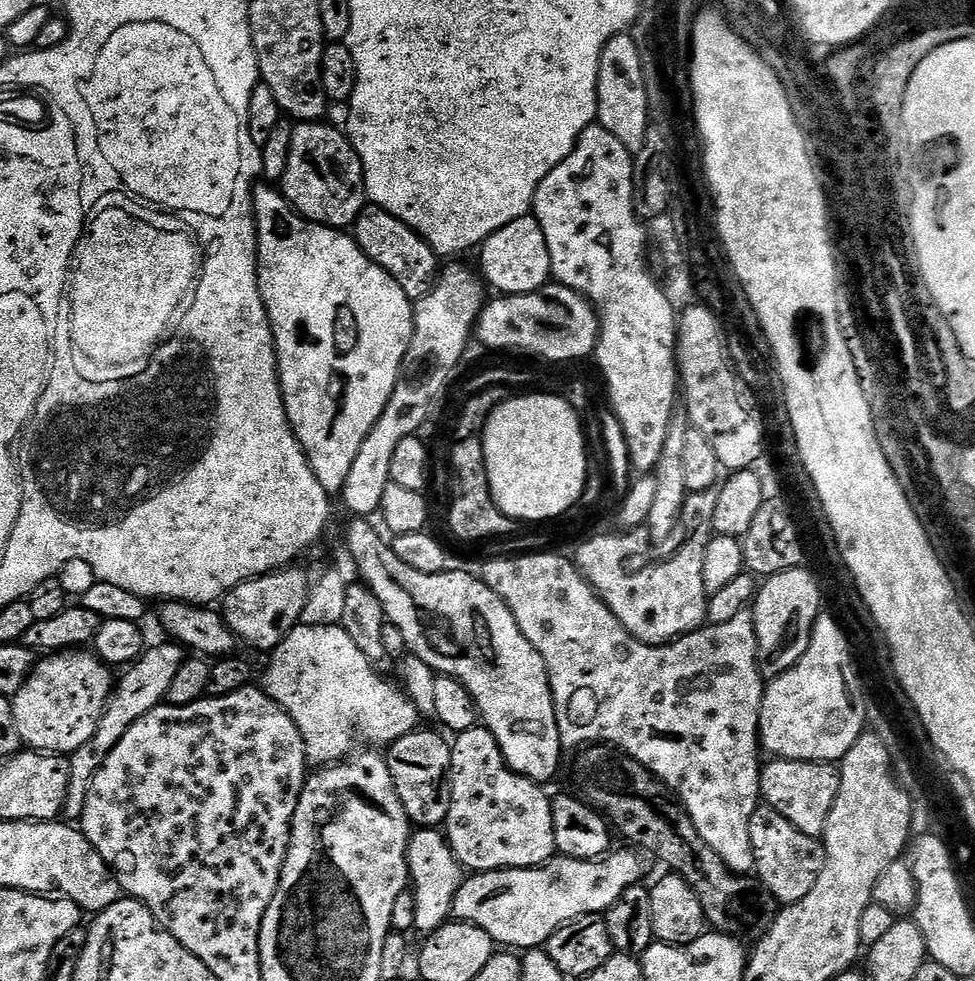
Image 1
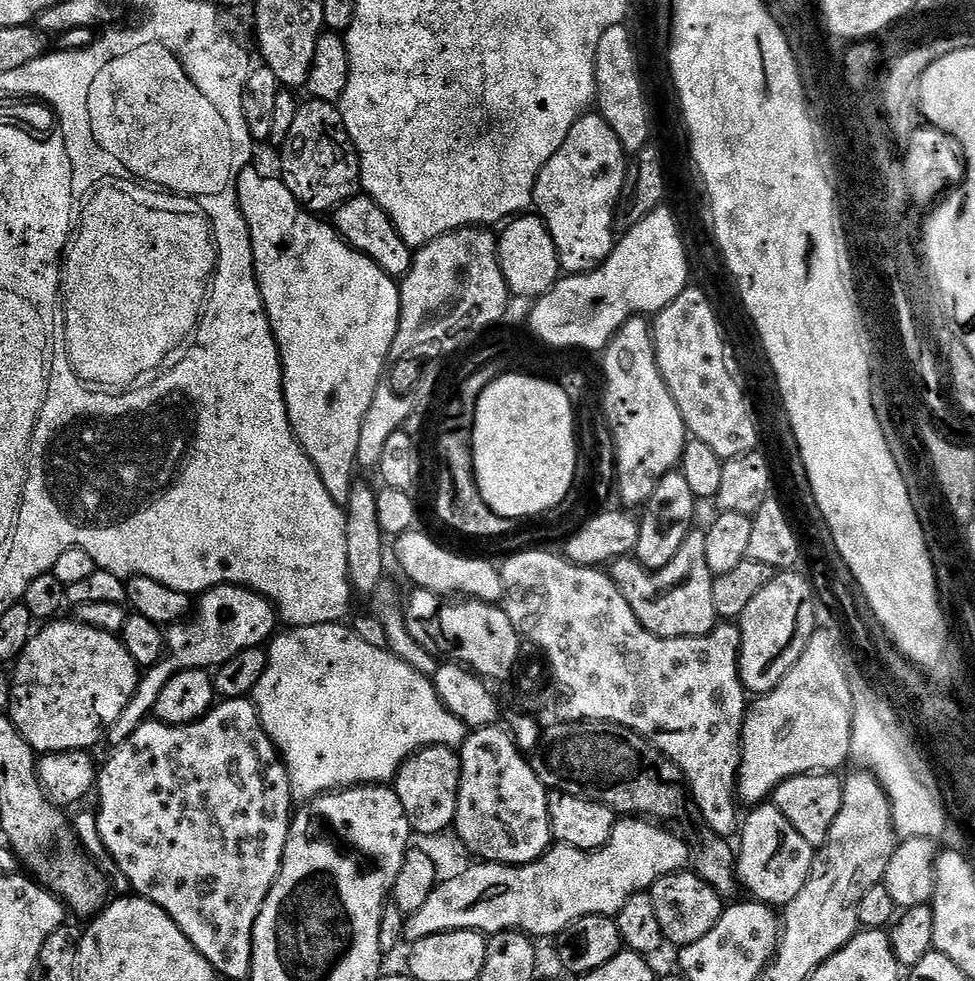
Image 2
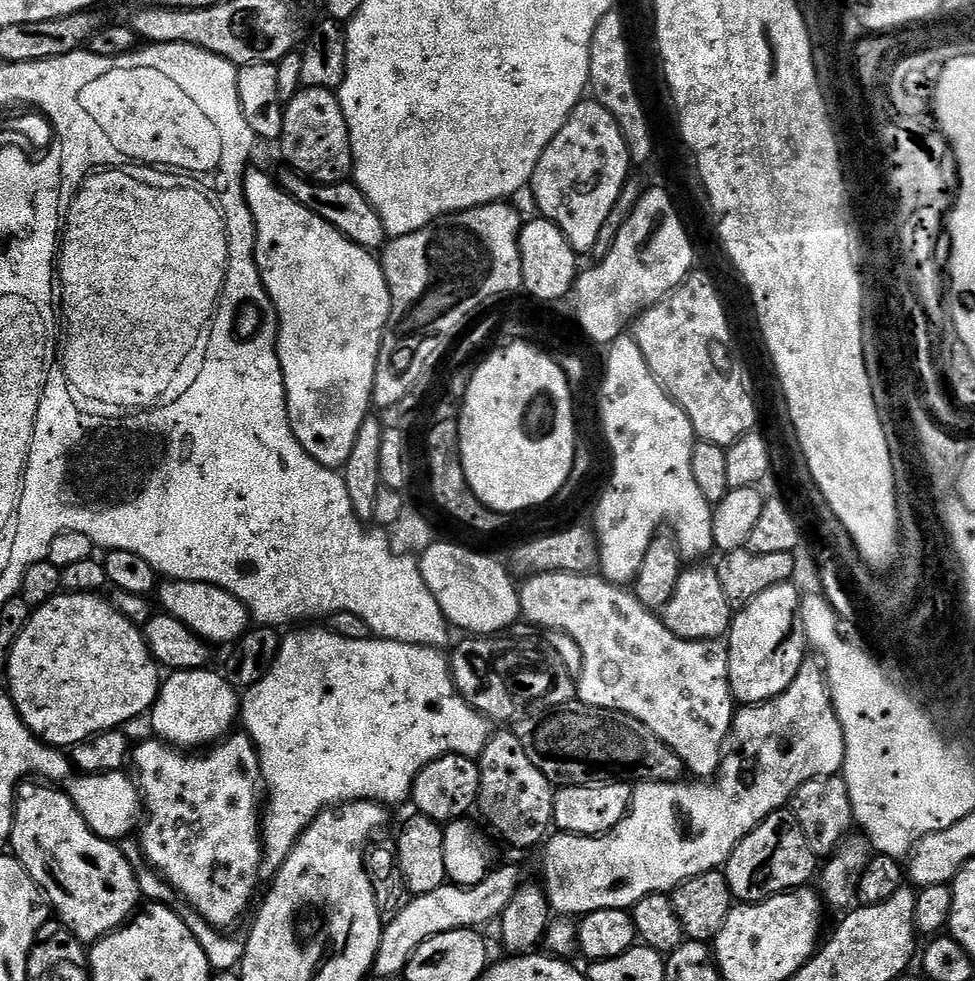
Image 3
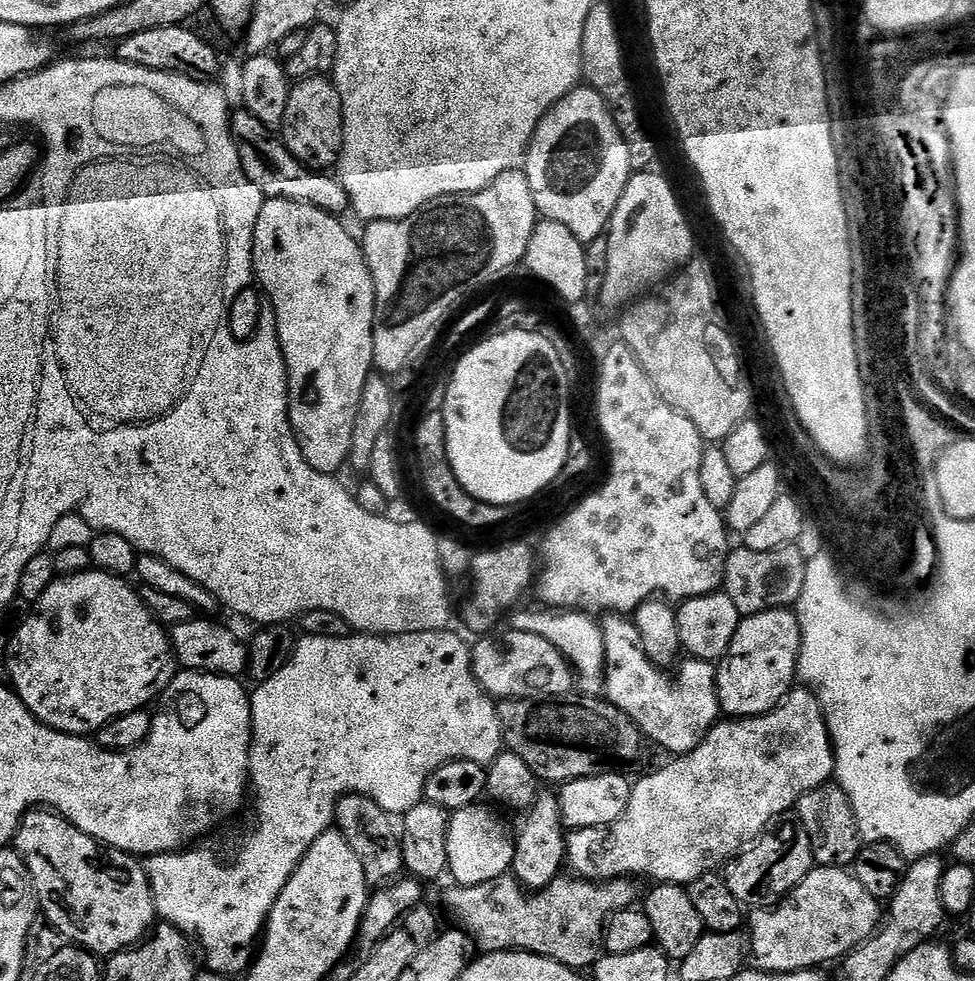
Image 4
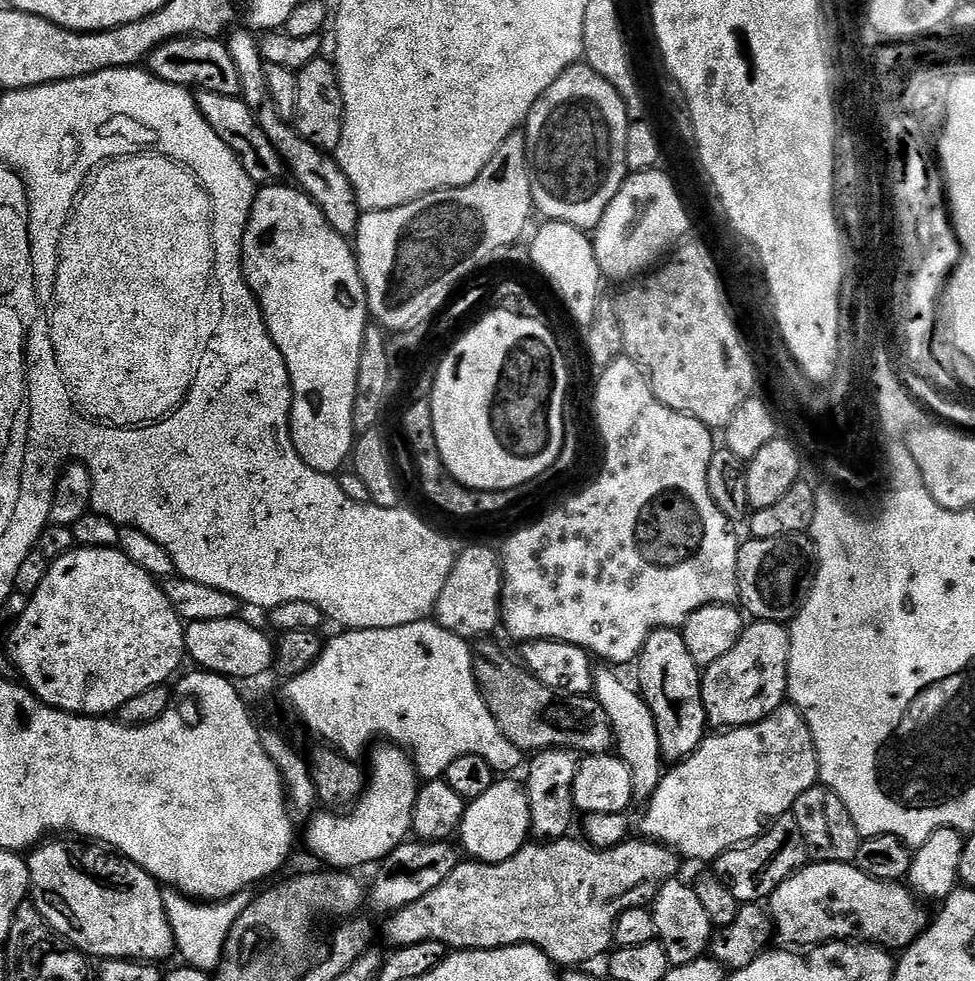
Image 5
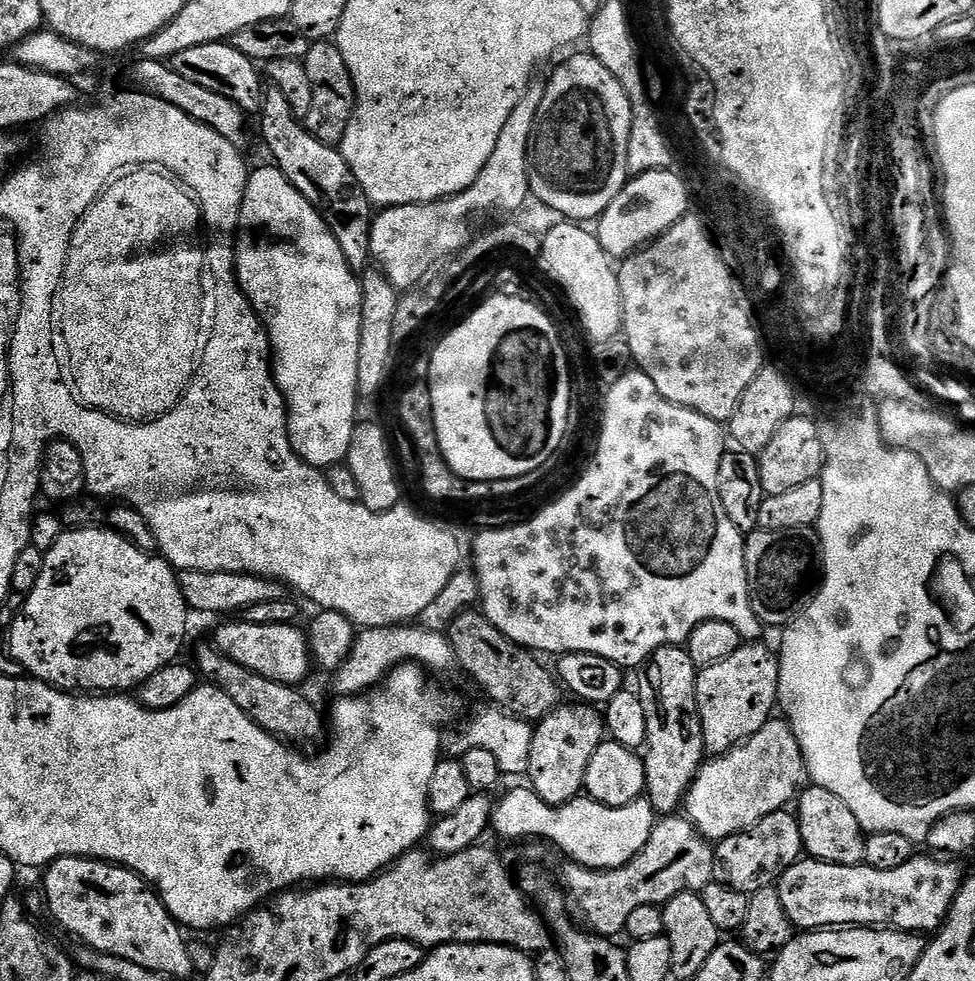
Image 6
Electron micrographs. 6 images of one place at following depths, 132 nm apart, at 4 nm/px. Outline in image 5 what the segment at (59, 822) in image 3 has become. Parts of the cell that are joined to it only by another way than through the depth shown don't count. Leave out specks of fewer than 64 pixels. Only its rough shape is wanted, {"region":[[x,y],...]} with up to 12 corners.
{"region":[[99,842],[31,849],[31,903],[85,957],[176,952],[161,885]]}

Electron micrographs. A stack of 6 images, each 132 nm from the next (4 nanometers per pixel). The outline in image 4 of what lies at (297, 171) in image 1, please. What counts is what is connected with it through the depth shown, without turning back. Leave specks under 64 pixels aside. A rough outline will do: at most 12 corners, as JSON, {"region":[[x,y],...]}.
{"region":[[328,76],[292,84],[282,139],[307,168],[339,161],[344,107]]}

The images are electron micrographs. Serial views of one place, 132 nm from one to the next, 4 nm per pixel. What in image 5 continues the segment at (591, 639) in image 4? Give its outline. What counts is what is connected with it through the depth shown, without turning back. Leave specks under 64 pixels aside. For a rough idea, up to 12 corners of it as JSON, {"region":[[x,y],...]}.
{"region":[[615,669],[593,673],[635,799],[651,800],[662,757],[654,714]]}

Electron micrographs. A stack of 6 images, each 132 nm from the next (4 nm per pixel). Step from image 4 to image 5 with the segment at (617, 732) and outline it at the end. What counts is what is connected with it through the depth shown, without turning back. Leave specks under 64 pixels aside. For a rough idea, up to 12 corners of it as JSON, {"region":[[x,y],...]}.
{"region":[[494,639],[472,672],[502,734],[525,754],[603,756],[610,718],[591,695],[554,693]]}

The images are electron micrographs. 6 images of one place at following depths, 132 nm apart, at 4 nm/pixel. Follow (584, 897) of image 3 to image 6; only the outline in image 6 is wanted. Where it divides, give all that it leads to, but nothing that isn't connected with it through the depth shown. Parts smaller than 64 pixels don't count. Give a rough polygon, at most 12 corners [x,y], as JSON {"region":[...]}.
{"region":[[787,720],[701,764],[682,808],[709,842],[787,809],[805,776]]}

